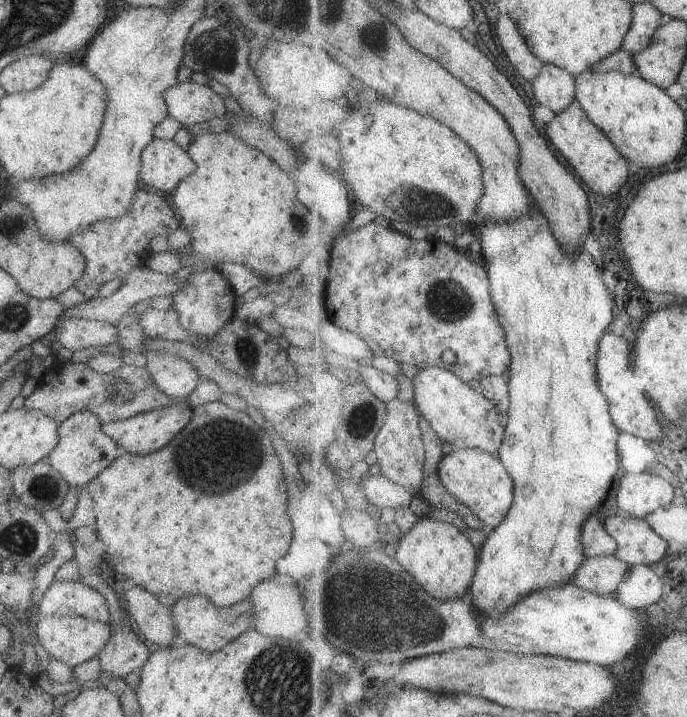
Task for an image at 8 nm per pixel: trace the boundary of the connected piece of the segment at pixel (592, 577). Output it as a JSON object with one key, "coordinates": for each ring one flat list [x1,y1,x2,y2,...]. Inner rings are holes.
{"coordinates":[[617,554,592,557,576,574,575,584,596,594,616,596,632,566]]}

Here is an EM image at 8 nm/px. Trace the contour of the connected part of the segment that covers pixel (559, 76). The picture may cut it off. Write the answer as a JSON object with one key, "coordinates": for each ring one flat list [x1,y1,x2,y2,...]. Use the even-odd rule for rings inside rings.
{"coordinates":[[546,63,532,84,537,100,556,114,570,108,577,99,577,75,556,64]]}

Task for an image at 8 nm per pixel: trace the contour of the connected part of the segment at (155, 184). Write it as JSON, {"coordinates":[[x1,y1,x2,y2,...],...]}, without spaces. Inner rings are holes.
{"coordinates":[[155,138,142,150,141,160,142,182,164,195,175,191,180,182,196,170,196,163,187,150,178,146,174,139]]}

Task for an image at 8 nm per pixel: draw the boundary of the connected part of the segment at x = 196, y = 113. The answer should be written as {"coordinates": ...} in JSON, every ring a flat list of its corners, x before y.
{"coordinates":[[193,81,175,84,164,92,169,115,182,126,192,126,226,116,230,106,223,95]]}

